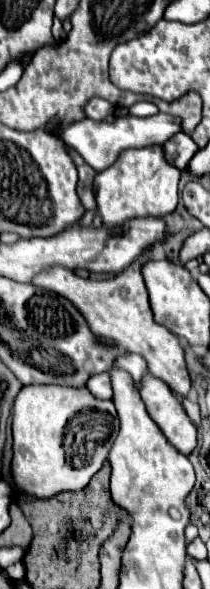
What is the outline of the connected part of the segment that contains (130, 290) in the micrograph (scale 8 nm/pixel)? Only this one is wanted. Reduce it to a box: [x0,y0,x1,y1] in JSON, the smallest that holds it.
[33,248,191,396]

